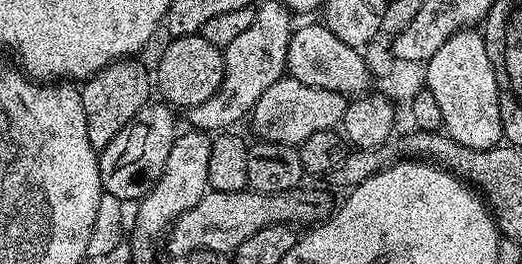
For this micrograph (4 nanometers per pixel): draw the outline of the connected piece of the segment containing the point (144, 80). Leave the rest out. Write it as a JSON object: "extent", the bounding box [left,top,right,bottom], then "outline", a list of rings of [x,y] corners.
{"extent":[81,59,152,151],"outline":[[[123,59],[112,61],[100,71],[85,78],[81,86],[82,102],[84,103],[84,115],[88,123],[88,143],[101,151],[124,131],[124,127],[151,100],[152,77],[141,60]]]}

